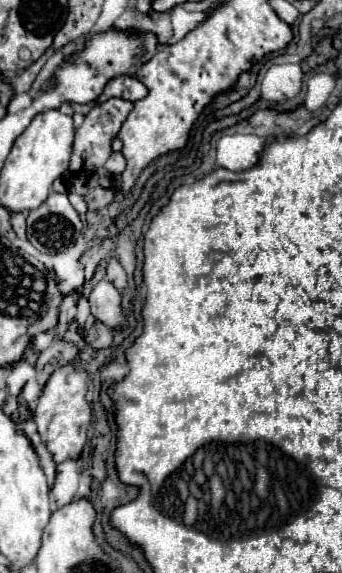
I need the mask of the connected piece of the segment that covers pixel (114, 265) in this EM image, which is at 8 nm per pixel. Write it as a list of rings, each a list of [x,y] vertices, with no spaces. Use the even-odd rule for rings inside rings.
[[[110,259],[110,261],[108,261],[106,279],[108,279],[118,291],[124,291],[124,289],[128,287],[128,275],[126,275],[126,271],[122,269],[122,265],[120,265],[116,259]]]

